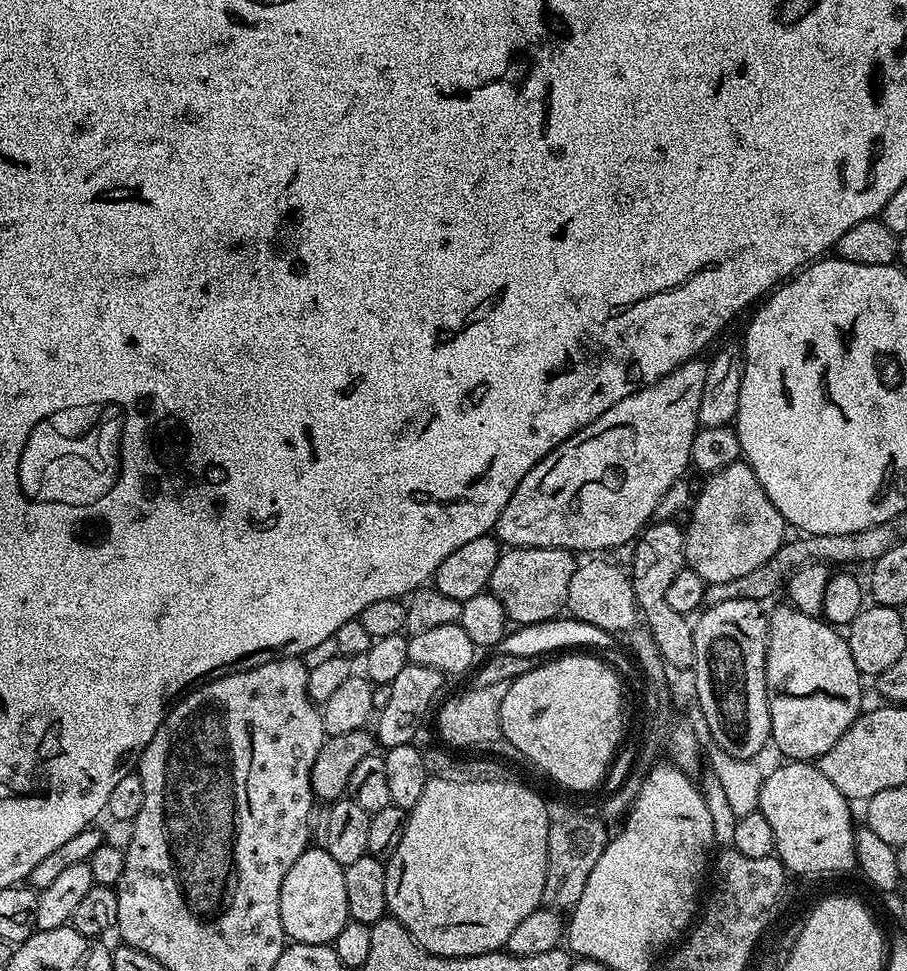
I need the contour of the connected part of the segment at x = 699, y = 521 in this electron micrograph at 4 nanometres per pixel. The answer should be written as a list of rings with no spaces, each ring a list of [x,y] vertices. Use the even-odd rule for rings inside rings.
[[[737,462],[727,465],[724,469],[711,473],[707,477],[704,489],[698,491],[691,505],[692,521],[686,524],[684,534],[684,558],[687,567],[692,568],[704,579],[705,585],[734,582],[734,578],[742,578],[742,574],[750,574],[766,558],[774,558],[774,554],[784,544],[785,523],[782,514],[766,498],[766,490],[762,490],[762,482],[754,474],[747,462]]]

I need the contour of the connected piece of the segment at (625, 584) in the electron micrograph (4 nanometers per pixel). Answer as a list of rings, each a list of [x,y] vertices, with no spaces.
[[[588,558],[581,561],[570,578],[565,607],[571,617],[588,624],[598,626],[613,634],[631,631],[638,622],[639,609],[633,594],[629,573],[616,565],[604,561],[604,558]]]

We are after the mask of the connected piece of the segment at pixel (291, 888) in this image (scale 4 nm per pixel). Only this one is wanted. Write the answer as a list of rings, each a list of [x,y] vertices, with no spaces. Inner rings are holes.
[[[309,846],[304,853],[290,866],[286,878],[282,878],[280,891],[280,917],[284,927],[284,935],[289,941],[297,944],[332,944],[338,938],[338,930],[349,922],[346,906],[346,882],[344,881],[344,865],[334,862],[323,846]]]

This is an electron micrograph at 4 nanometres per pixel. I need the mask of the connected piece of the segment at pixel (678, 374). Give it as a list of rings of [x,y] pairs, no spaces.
[[[690,359],[658,382],[622,398],[622,402],[610,406],[606,414],[566,438],[566,442],[546,454],[542,462],[522,478],[496,523],[497,541],[508,548],[561,548],[573,554],[604,554],[607,548],[631,545],[655,517],[662,496],[690,468],[691,446],[700,424],[698,406],[707,373],[708,366],[703,359]]]

